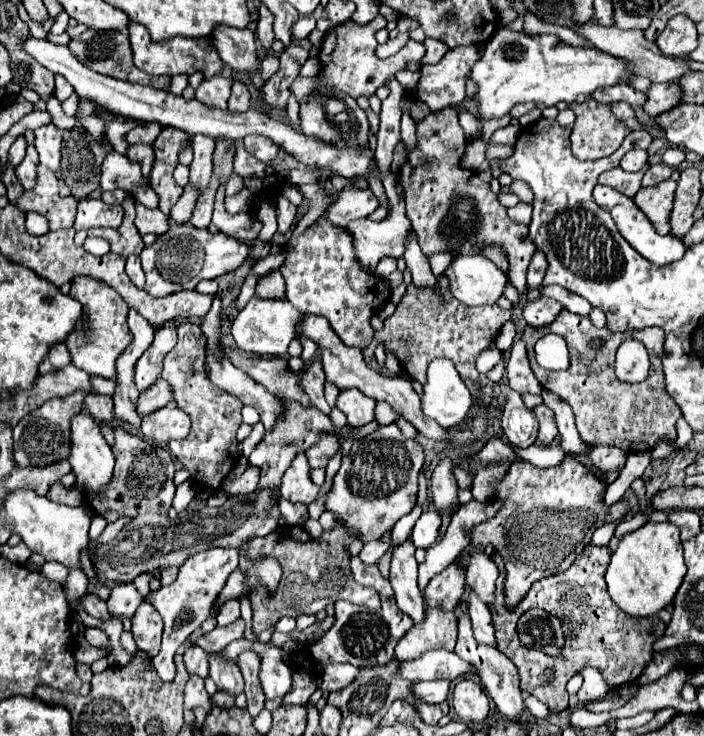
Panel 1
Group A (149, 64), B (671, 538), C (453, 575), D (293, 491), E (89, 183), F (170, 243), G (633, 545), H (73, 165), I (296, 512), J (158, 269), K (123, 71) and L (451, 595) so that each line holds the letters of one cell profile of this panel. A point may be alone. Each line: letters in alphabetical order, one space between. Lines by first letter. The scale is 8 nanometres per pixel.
A
B G
C L
D
E H
F J
I
K

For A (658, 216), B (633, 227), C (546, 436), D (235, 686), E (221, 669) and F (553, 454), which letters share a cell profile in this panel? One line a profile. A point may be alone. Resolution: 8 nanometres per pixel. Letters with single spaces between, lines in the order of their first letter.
A
B
C
D E
F

